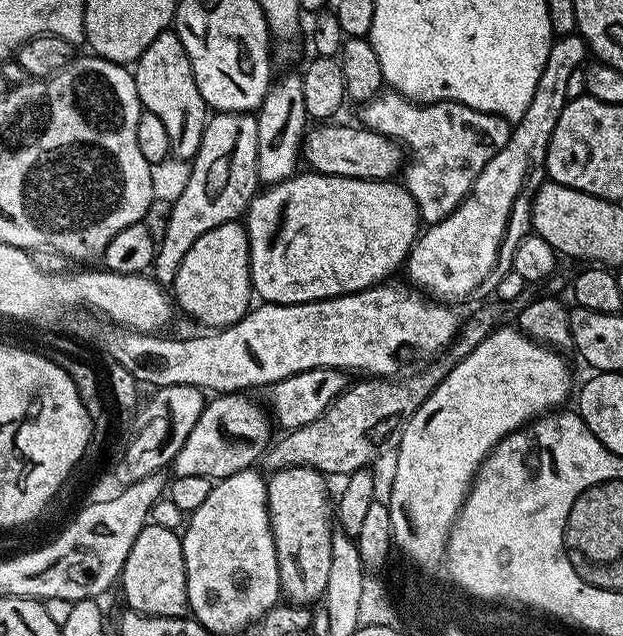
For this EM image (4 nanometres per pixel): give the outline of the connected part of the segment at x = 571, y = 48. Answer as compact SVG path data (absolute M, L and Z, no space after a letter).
M574 32L560 35L554 41L551 52L547 52L547 64L543 64L543 72L539 76L539 84L535 84L535 96L531 96L531 104L527 104L527 112L510 129L507 144L479 172L473 189L470 190L470 200L483 200L481 196L515 196L523 172L527 168L529 150L535 148L533 140L537 140L537 150L547 150L551 140L551 132L555 124L559 124L559 112L563 112L567 101L567 83L571 72L578 67L584 67L587 62L587 47L584 38Z

